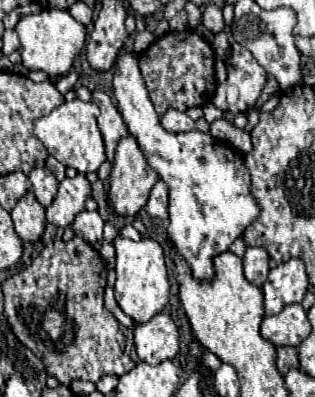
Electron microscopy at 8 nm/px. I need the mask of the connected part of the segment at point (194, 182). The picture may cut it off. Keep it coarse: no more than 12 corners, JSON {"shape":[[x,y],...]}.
{"shape":[[133,52],[113,90],[169,188],[169,240],[191,276],[259,214],[231,144],[163,130]]}

